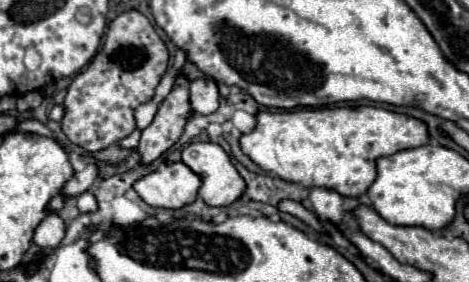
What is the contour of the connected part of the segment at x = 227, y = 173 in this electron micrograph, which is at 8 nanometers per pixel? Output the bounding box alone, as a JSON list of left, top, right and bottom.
[182,142,246,206]

